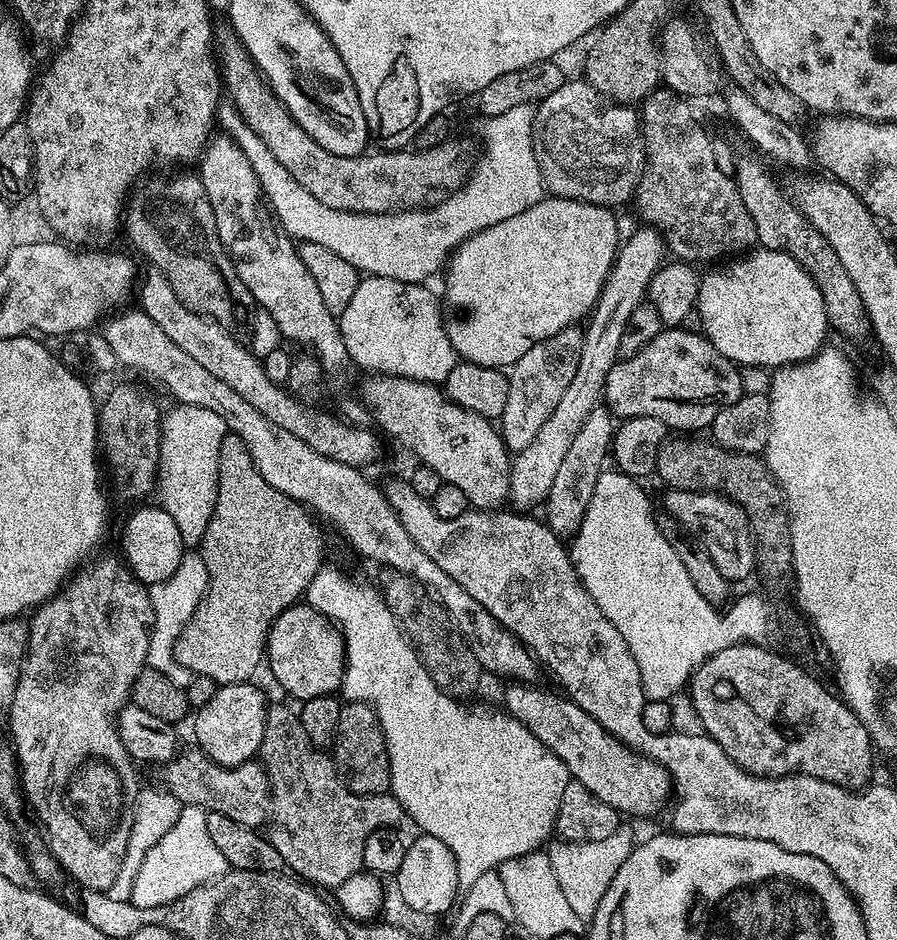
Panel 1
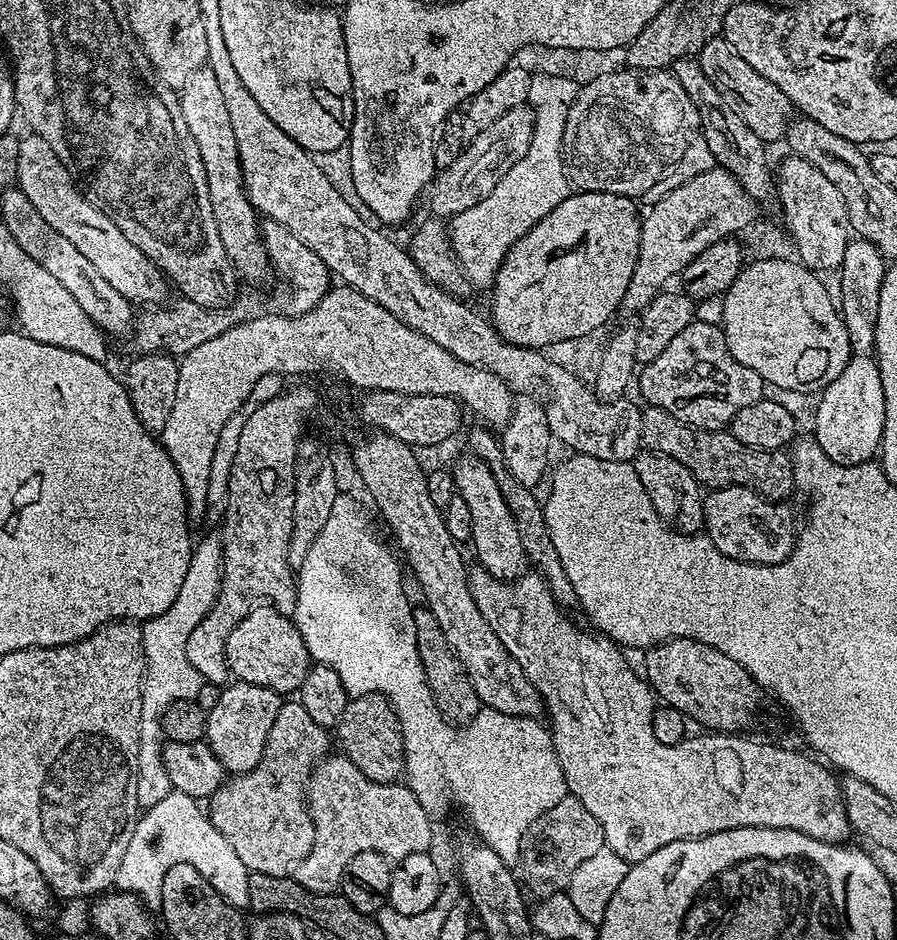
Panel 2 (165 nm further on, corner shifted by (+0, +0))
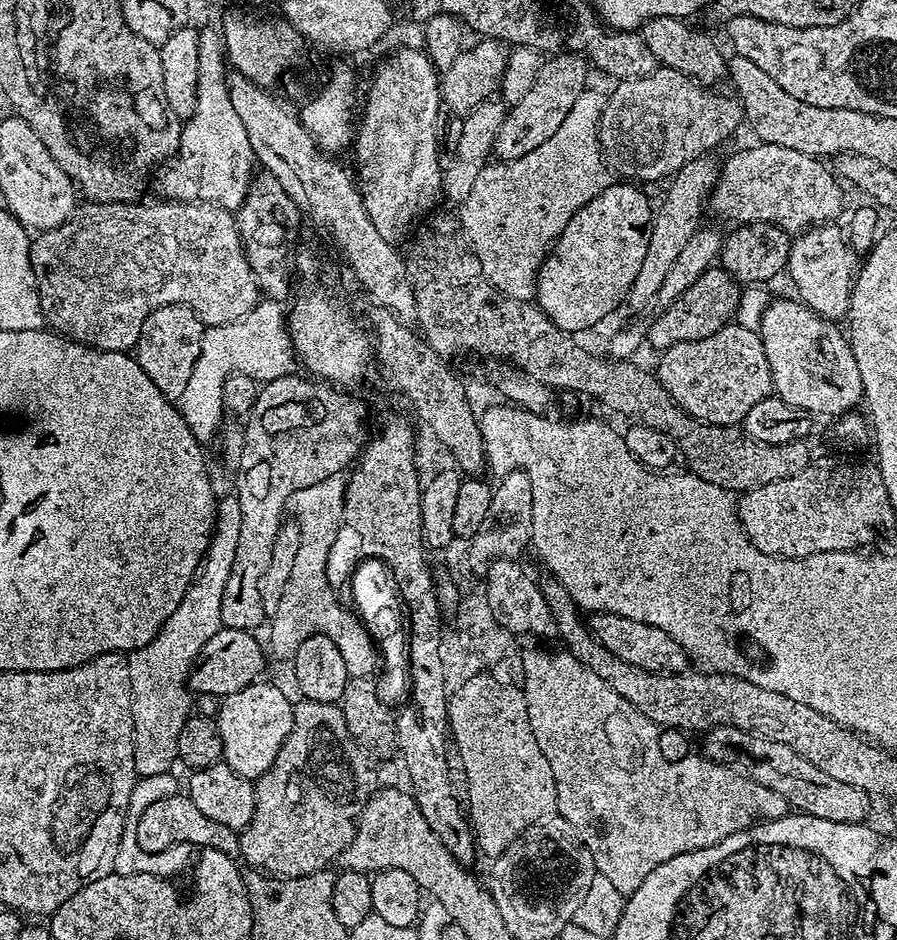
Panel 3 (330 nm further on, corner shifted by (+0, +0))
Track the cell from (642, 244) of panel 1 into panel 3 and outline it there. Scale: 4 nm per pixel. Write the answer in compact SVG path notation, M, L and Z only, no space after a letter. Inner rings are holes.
M763 142L753 143L753 148L736 152L725 164L719 165L720 176L712 187L710 212L720 220L733 220L736 226L746 224L776 224L789 234L799 234L813 226L828 226L844 204L841 181L830 171L823 159L810 154L798 154L798 150L786 150Z

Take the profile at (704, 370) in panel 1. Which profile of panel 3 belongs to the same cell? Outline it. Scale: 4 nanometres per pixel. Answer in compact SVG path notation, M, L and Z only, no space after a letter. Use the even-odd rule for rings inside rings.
M735 322L718 334L710 334L710 338L670 346L659 359L661 386L682 411L701 424L739 425L751 408L774 392L770 362L766 362L759 331Z

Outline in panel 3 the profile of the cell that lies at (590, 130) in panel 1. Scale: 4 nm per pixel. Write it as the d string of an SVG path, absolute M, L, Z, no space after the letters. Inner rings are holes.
M657 67L656 71L646 74L646 78L622 80L615 85L612 97L607 97L604 112L598 125L600 154L607 167L617 172L617 177L628 182L640 180L664 180L675 176L686 162L709 155L723 140L728 140L742 124L742 105L739 99L728 96L715 96L715 91L705 90L689 76L683 76L673 68Z

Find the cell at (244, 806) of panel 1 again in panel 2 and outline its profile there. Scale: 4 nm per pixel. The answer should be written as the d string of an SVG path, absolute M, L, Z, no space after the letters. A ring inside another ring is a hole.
M292 698L289 702L281 703L278 710L278 718L274 718L274 726L270 726L270 734L266 738L266 750L262 750L262 758L258 762L258 766L254 766L252 772L241 772L232 774L225 779L224 784L214 795L210 797L206 804L206 811L209 820L225 836L230 842L230 846L234 846L234 851L238 854L238 858L242 858L242 863L247 866L249 873L261 876L282 876L285 878L295 877L298 866L302 866L302 862L306 862L306 854L310 854L310 846L314 846L314 822L308 813L308 779L312 777L312 770L329 755L328 736L330 740L329 729L318 726L318 722L314 722L314 718L310 718L310 714L306 714L306 706L302 706L299 699Z

